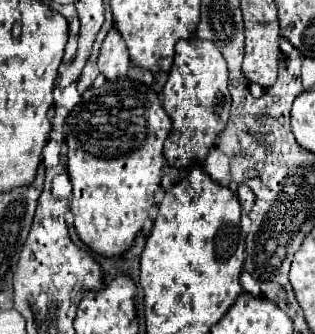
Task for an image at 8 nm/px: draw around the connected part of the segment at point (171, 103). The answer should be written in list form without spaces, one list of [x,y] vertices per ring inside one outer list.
[[[190,38],[176,42],[174,66],[162,90],[164,110],[172,118],[172,130],[164,144],[164,158],[174,168],[186,168],[192,162],[202,164],[218,134],[226,128],[232,96],[228,92],[228,68],[224,56],[212,42]]]

